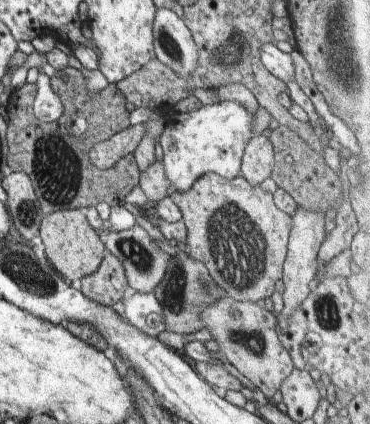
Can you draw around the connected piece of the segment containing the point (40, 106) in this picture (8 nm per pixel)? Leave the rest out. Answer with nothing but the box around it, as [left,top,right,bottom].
[33,69,63,123]

